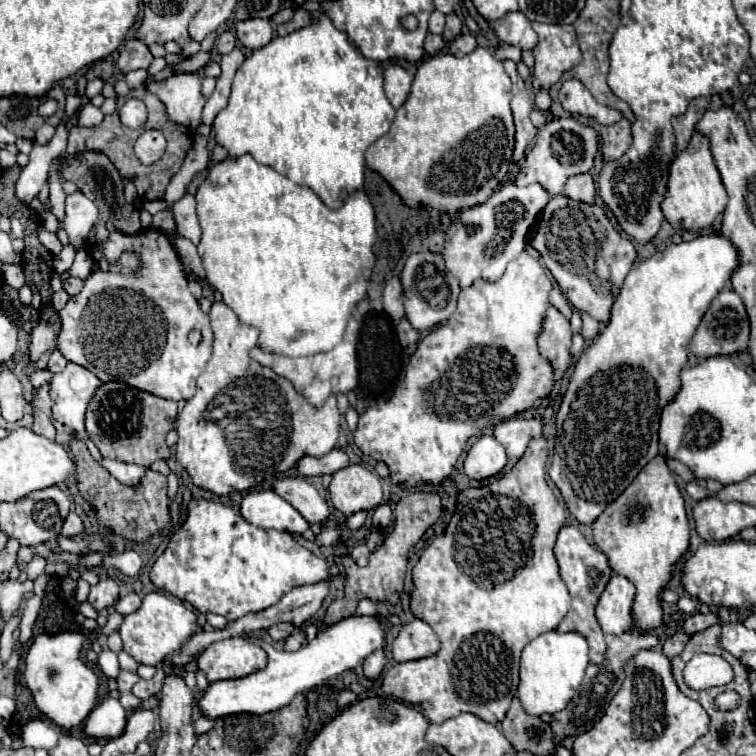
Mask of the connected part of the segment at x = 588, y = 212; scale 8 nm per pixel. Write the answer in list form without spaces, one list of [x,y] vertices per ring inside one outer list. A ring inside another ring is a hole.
[[[554,196],[542,210],[532,246],[542,254],[542,260],[556,278],[560,290],[576,310],[582,310],[600,322],[610,320],[612,304],[626,274],[638,260],[638,252],[634,242],[612,226],[602,206],[576,202],[566,196]],[[594,228],[602,232],[596,234]]]

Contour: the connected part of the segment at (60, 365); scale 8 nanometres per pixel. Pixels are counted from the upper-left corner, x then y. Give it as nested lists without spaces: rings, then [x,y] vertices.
[[[54,348],[50,360],[48,360],[48,370],[50,372],[62,372],[66,366],[66,358],[62,356],[62,352],[58,352],[58,348]]]

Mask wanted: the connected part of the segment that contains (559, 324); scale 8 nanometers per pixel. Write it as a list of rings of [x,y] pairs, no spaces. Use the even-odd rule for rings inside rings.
[[[550,306],[544,318],[544,330],[538,338],[540,354],[552,364],[554,368],[554,380],[560,380],[566,370],[572,366],[572,332],[570,322],[554,308]]]

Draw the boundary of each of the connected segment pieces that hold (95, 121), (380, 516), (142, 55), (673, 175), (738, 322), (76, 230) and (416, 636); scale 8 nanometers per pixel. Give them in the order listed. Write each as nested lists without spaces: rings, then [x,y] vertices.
[[[86,102],[86,104],[78,110],[78,116],[76,116],[78,126],[98,126],[98,124],[102,122],[102,118],[104,118],[104,114],[100,112],[100,108],[96,108],[96,106],[90,104],[90,102]]]
[[[381,504],[378,506],[372,516],[373,526],[378,528],[385,528],[393,520],[393,513],[388,504]]]
[[[128,40],[122,50],[120,50],[120,56],[118,56],[118,70],[122,70],[124,74],[132,72],[132,70],[138,70],[138,68],[148,68],[152,62],[152,54],[148,50],[148,46],[140,40]]]
[[[694,132],[688,148],[678,152],[668,168],[668,186],[666,186],[666,196],[662,200],[662,214],[672,224],[674,230],[684,228],[696,232],[708,228],[714,222],[714,218],[724,212],[726,204],[728,204],[728,194],[714,164],[710,142],[700,132]]]
[[[722,290],[718,294],[718,298],[714,298],[714,302],[710,304],[708,312],[704,314],[688,350],[694,356],[700,358],[708,358],[708,356],[730,356],[736,352],[742,352],[748,348],[748,336],[750,336],[750,324],[748,324],[748,314],[744,310],[744,304],[740,300],[740,296],[734,290]]]
[[[80,190],[66,196],[66,214],[62,220],[62,228],[68,232],[70,244],[74,244],[76,250],[84,248],[88,232],[92,230],[96,220],[98,208],[90,198],[86,198]]]
[[[412,620],[402,626],[394,640],[392,656],[396,662],[420,660],[432,656],[440,650],[440,640],[436,632],[424,620]]]

